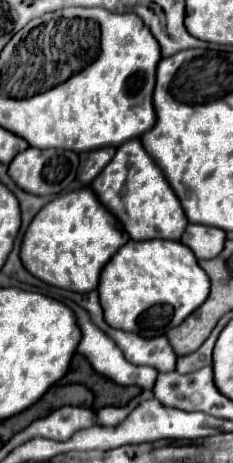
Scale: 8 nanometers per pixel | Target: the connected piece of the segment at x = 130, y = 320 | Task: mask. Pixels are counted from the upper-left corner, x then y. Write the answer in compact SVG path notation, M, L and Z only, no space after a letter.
M129 240L115 258L107 262L107 270L101 274L97 292L109 326L153 338L179 326L207 300L209 278L197 264L195 254L191 254L191 250L181 242Z

